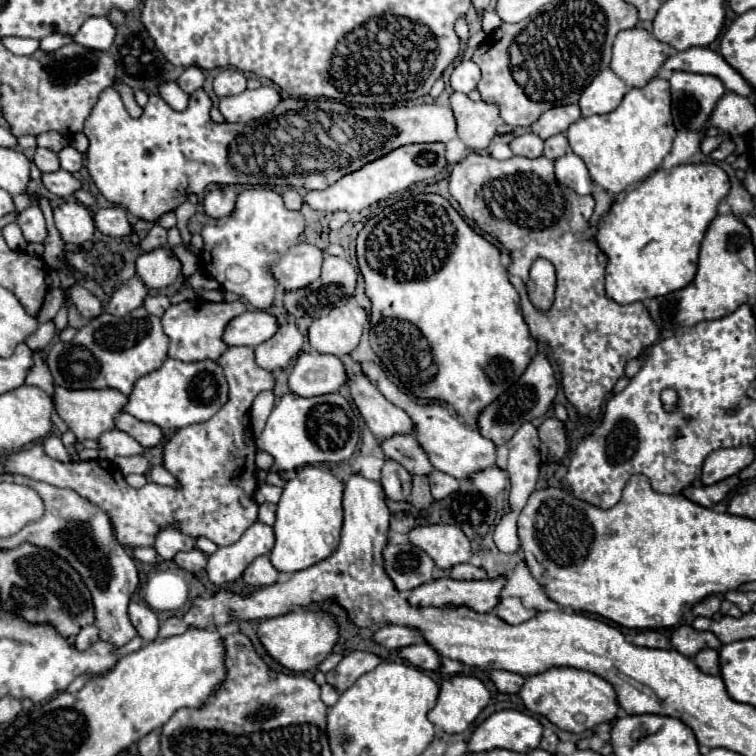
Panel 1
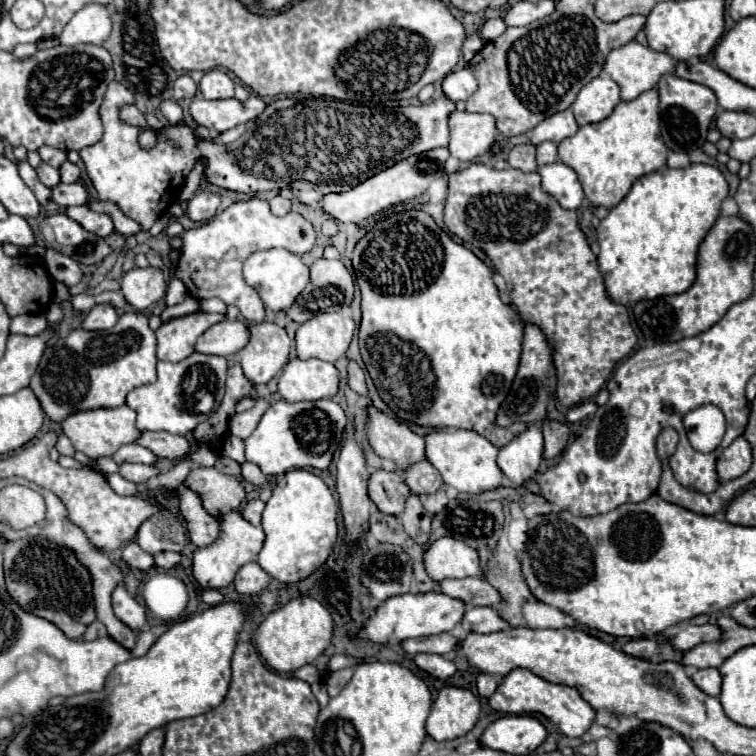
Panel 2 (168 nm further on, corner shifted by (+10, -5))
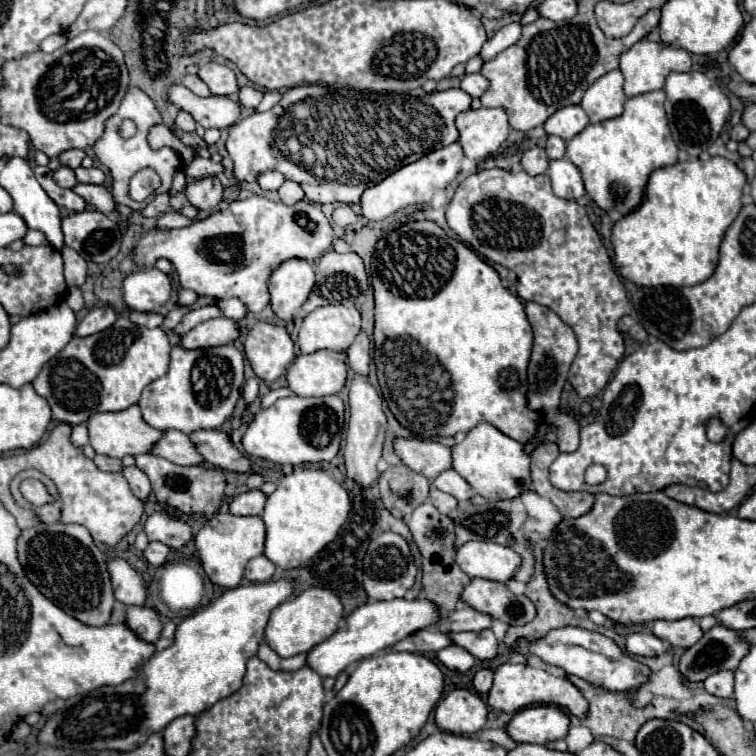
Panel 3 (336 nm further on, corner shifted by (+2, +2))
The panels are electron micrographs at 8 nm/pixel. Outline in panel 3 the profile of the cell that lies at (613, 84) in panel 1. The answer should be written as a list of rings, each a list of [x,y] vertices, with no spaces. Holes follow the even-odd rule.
[[[612,70],[588,86],[580,106],[584,108],[584,112],[588,112],[588,118],[592,124],[608,118],[616,118],[622,114],[624,102],[626,102],[622,84],[624,84],[622,72]]]

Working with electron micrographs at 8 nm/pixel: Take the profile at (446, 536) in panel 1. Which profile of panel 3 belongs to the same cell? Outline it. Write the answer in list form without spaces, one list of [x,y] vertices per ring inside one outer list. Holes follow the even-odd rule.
[[[472,540],[456,548],[456,564],[460,564],[462,572],[470,578],[478,576],[506,582],[520,566],[520,556],[508,546]]]

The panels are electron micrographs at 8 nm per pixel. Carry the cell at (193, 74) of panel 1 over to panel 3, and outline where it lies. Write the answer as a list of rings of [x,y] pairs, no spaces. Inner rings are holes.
[[[192,74],[192,76],[186,76],[184,80],[182,80],[182,84],[186,86],[186,88],[190,88],[194,94],[198,94],[198,96],[210,96],[210,90],[208,90],[208,86],[196,76],[196,74]]]

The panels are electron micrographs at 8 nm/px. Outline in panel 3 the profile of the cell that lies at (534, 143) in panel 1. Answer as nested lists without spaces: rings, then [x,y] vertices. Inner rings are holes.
[[[534,146],[534,148],[526,150],[524,156],[522,156],[522,160],[520,160],[522,168],[524,168],[530,176],[544,174],[546,168],[548,168],[548,162],[550,162],[550,160],[548,160],[544,148],[540,148],[540,146]]]

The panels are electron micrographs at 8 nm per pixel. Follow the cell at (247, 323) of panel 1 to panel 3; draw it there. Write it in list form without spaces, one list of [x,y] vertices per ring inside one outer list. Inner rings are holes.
[[[220,316],[192,328],[180,340],[180,344],[188,350],[194,350],[194,348],[212,348],[212,346],[232,344],[238,338],[240,338],[238,324],[234,320],[228,320],[226,316]]]

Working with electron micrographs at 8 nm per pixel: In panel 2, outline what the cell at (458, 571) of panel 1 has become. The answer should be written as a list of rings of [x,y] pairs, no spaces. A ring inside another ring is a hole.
[[[482,577],[444,579],[440,581],[440,591],[452,599],[460,599],[466,605],[478,607],[496,607],[502,601],[500,593]]]

